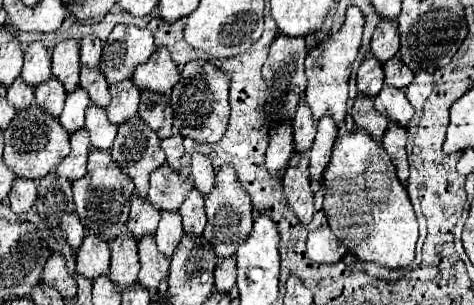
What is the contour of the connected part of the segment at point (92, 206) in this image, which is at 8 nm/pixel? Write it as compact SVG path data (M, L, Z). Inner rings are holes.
M92 148L88 156L88 172L74 182L72 190L76 212L86 230L96 232L102 240L114 240L118 234L122 234L130 212L130 196L134 192L134 184L132 180L128 180L128 176L124 176L124 172L120 172L120 166L112 160L110 152Z

